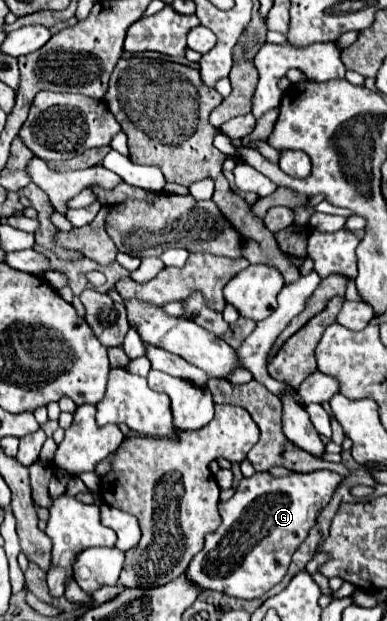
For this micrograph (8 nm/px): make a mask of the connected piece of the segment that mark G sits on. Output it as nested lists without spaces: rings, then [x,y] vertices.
[[[256,473],[248,479],[242,479],[238,483],[238,491],[232,499],[222,501],[218,505],[222,523],[216,531],[208,533],[204,539],[204,547],[200,553],[194,555],[186,575],[188,581],[200,587],[202,591],[220,591],[236,599],[256,599],[262,597],[268,589],[278,585],[290,565],[292,553],[298,549],[298,545],[308,537],[308,531],[314,527],[320,511],[330,503],[334,491],[342,483],[342,475],[336,473],[290,473],[286,477],[272,477],[270,473]]]

